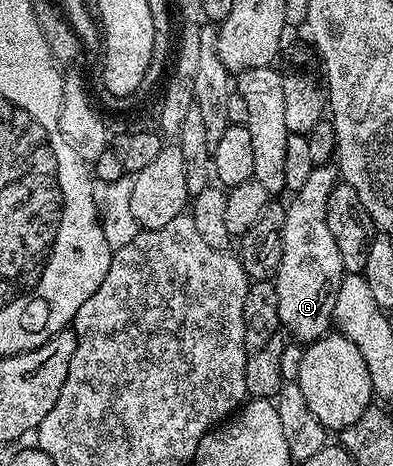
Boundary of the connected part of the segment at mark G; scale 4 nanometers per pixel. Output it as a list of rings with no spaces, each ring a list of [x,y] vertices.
[[[316,165],[313,166],[310,177],[306,177],[306,181],[302,185],[302,189],[298,189],[292,196],[292,200],[287,200],[284,208],[284,228],[282,229],[282,261],[278,265],[274,276],[276,284],[276,292],[278,293],[278,317],[280,318],[280,326],[284,328],[289,336],[292,335],[293,340],[299,341],[301,344],[307,345],[312,343],[315,339],[320,339],[322,336],[329,334],[333,330],[334,320],[332,314],[334,313],[334,301],[338,289],[342,285],[344,276],[346,274],[344,266],[342,265],[342,257],[338,253],[338,245],[334,245],[334,236],[330,234],[330,225],[326,225],[326,205],[330,201],[330,193],[335,189],[338,182],[338,171],[332,165]]]

